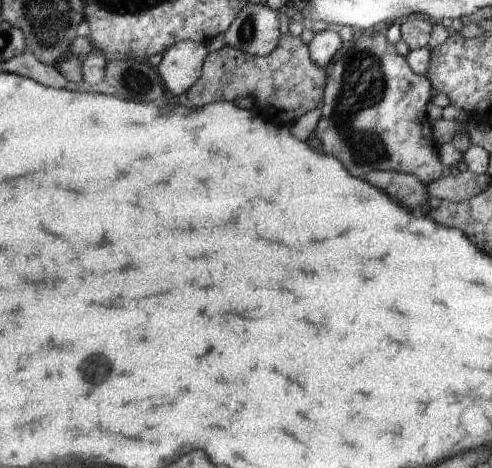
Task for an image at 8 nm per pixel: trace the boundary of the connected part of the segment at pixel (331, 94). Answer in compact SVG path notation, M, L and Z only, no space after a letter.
M356 33L327 73L321 116L315 128L324 154L340 160L354 178L362 179L371 171L396 171L414 176L426 186L448 173L440 162L426 114L433 86L425 76L410 70L384 34Z

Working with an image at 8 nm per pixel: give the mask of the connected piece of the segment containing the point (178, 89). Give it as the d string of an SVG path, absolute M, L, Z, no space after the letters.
M190 39L177 42L165 50L156 67L163 86L176 96L188 92L198 82L206 56L206 45Z

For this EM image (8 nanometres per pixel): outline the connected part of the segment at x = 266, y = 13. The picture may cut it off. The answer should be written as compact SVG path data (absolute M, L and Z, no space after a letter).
M249 2L224 33L224 40L228 47L265 57L278 48L279 29L273 8Z

